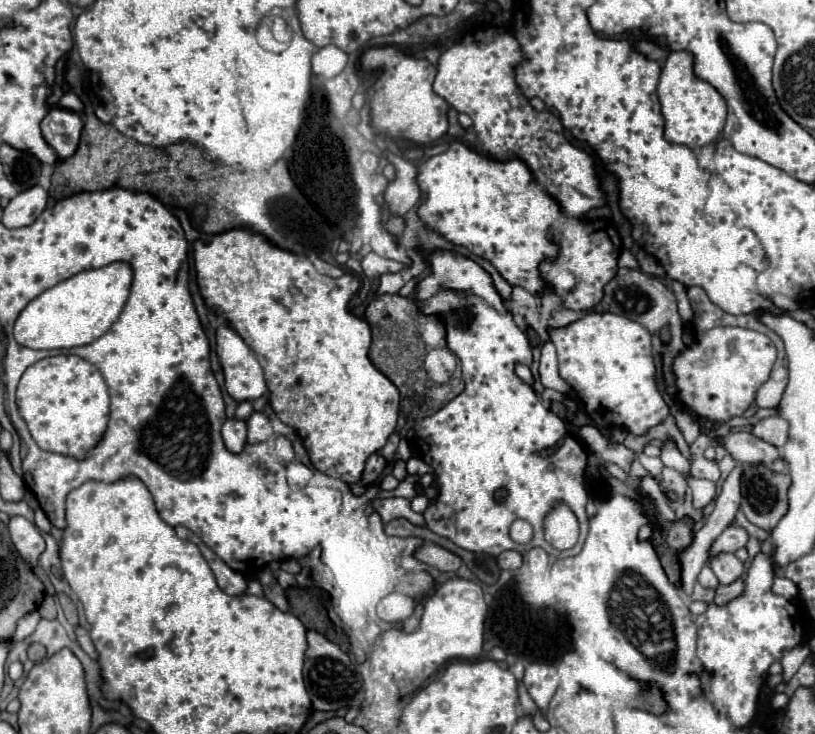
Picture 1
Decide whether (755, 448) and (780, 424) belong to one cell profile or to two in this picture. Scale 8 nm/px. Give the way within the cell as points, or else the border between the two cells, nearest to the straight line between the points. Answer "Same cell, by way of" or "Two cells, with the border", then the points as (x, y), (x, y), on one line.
Two cells, with the border (751, 432), (754, 436), (773, 444), (780, 450)

